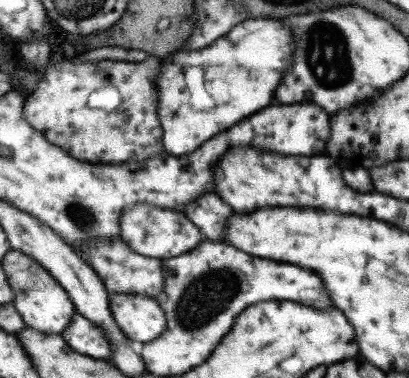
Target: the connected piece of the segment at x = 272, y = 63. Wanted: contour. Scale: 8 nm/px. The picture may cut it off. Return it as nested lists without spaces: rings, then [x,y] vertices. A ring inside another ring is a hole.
[[[246,19],[240,22],[226,37],[220,38],[214,45],[202,50],[179,50],[162,59],[162,74],[158,78],[158,92],[160,92],[160,114],[162,114],[162,126],[164,126],[163,140],[166,142],[166,152],[174,156],[182,156],[188,152],[194,152],[204,142],[218,136],[218,132],[230,130],[232,126],[240,124],[244,118],[268,108],[274,104],[278,84],[282,80],[280,68],[290,68],[288,54],[294,52],[294,38],[290,34],[290,28],[280,19]],[[201,66],[204,74],[204,86],[212,98],[216,98],[216,108],[208,112],[196,112],[190,104],[190,92],[186,87],[186,67]]]

